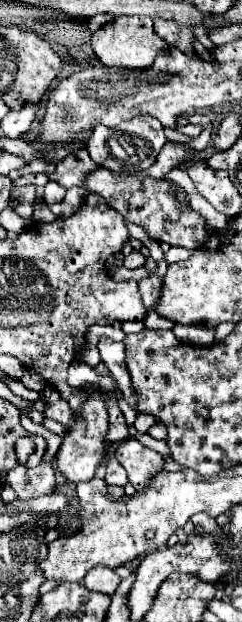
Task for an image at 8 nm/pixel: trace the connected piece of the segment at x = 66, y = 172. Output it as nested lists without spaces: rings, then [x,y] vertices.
[[[78,149],[78,151],[72,151],[70,155],[66,155],[62,161],[58,161],[56,171],[48,177],[52,181],[58,181],[60,185],[64,185],[68,189],[68,187],[74,187],[74,185],[82,185],[86,181],[86,177],[90,173],[94,173],[96,169],[100,169],[100,165],[96,165],[92,161],[88,151]]]

